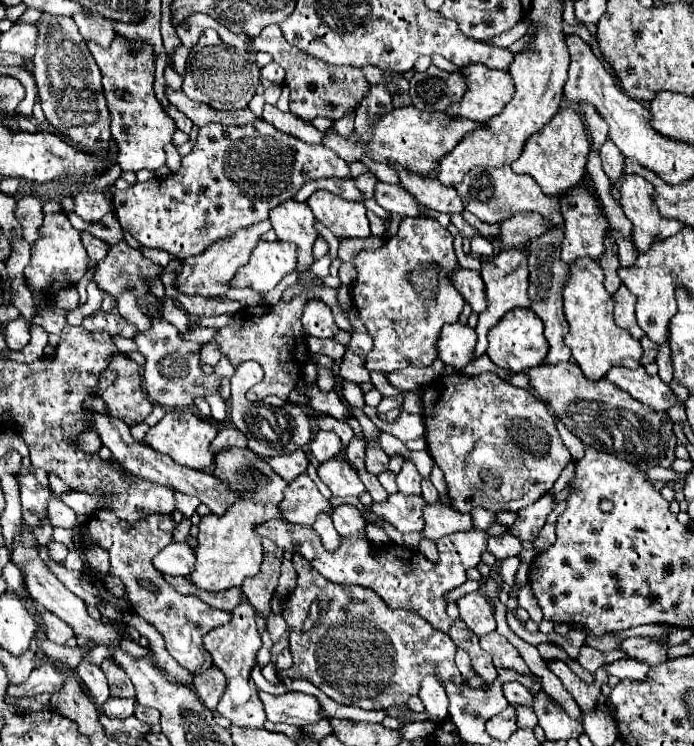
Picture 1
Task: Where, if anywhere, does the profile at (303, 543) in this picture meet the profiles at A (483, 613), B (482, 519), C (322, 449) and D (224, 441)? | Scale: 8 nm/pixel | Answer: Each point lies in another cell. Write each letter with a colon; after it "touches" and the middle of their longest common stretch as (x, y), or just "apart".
A: touches (468, 627)
B: touches (479, 529)
C: apart
D: apart

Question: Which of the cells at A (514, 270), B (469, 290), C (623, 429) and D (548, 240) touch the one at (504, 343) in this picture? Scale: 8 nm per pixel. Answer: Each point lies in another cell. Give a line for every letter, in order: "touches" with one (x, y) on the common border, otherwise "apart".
A: touches (500, 320)
B: apart
C: touches (533, 367)
D: touches (543, 332)

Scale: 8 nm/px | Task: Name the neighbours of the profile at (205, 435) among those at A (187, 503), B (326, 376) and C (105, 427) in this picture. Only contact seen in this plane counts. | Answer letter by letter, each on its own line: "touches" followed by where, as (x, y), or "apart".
A: apart
B: apart
C: touches (170, 457)

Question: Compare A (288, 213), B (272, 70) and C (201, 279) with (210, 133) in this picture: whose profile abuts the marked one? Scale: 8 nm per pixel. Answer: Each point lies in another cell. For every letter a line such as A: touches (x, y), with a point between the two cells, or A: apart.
A: touches (276, 206)
B: apart
C: touches (224, 239)

